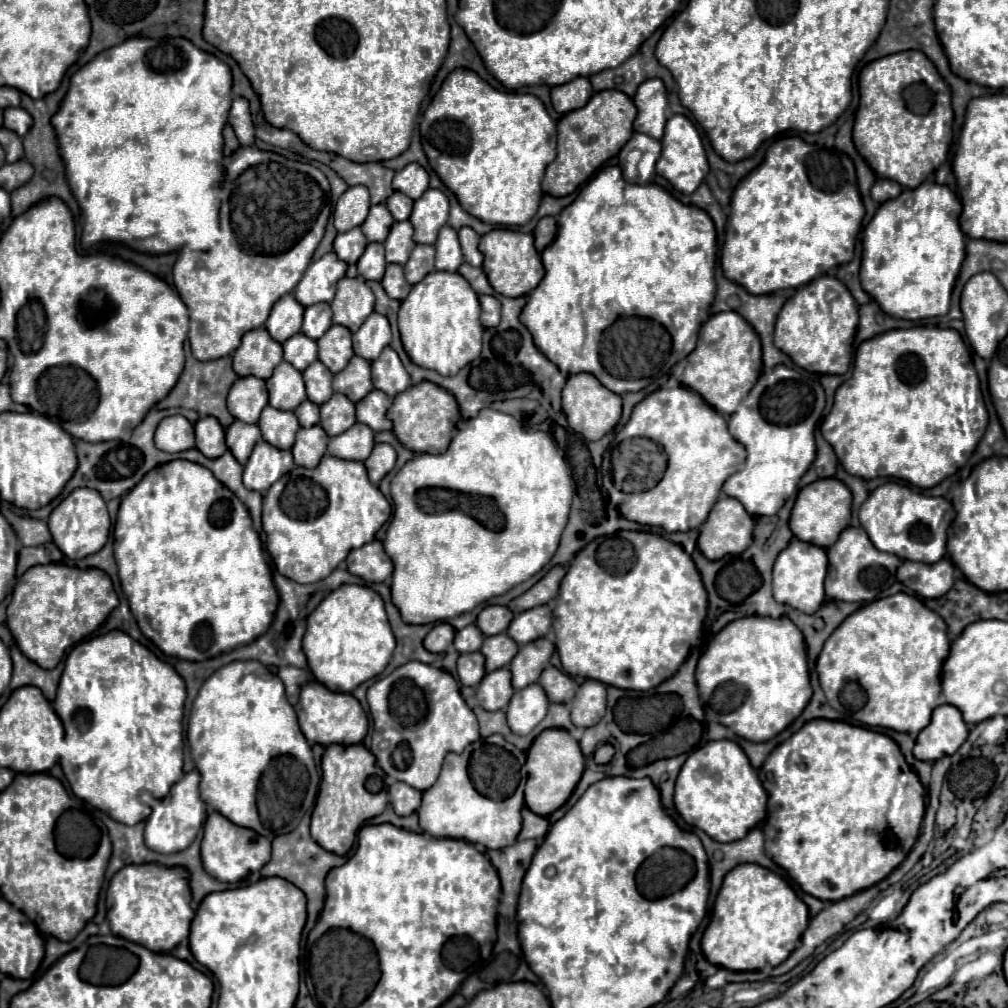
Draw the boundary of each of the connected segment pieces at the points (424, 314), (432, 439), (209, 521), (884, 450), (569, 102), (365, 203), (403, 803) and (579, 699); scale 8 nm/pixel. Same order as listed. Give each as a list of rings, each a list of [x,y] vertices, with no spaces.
[[[431,271],[421,283],[413,285],[409,297],[399,309],[401,341],[415,365],[433,369],[439,375],[457,375],[481,353],[483,327],[479,323],[481,307],[477,293],[459,273]]]
[[[423,381],[419,385],[409,387],[407,391],[399,393],[387,411],[387,417],[393,421],[395,437],[415,453],[445,453],[449,441],[453,437],[453,429],[459,421],[459,407],[455,397],[439,389],[439,385]]]
[[[177,459],[147,473],[135,489],[123,495],[113,537],[119,579],[131,613],[141,633],[165,655],[207,661],[251,643],[269,629],[279,593],[263,557],[261,539],[253,529],[247,507],[203,465]]]
[[[911,327],[885,331],[859,345],[853,375],[837,389],[835,405],[823,419],[821,433],[849,475],[861,479],[894,478],[929,489],[967,463],[985,427],[987,408],[971,353],[961,335],[955,329]]]
[[[577,77],[565,85],[557,85],[551,89],[551,103],[555,107],[557,113],[565,115],[569,111],[575,111],[579,107],[583,107],[589,97],[591,97],[593,89],[587,77]]]
[[[363,185],[349,187],[337,201],[335,229],[339,233],[345,233],[345,231],[351,231],[353,227],[363,225],[363,221],[367,219],[369,207],[371,203],[369,203],[367,189],[363,189]]]
[[[395,781],[389,785],[389,801],[397,815],[407,817],[421,805],[421,791],[409,787],[407,783]]]
[[[587,679],[573,697],[571,721],[577,727],[593,727],[605,713],[605,685]]]

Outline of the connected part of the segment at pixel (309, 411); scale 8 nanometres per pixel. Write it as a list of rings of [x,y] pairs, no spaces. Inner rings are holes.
[[[303,401],[299,405],[299,409],[295,409],[295,415],[301,423],[301,427],[311,427],[319,423],[319,405],[311,403],[311,401]]]

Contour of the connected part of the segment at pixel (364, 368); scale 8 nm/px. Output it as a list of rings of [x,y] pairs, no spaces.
[[[353,357],[349,365],[333,377],[333,391],[343,393],[353,403],[361,401],[373,389],[371,383],[371,363],[363,357]]]

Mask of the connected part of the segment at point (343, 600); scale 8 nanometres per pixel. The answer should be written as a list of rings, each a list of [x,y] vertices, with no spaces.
[[[341,585],[329,593],[307,619],[303,651],[317,683],[337,693],[351,693],[361,683],[383,673],[391,661],[395,637],[381,597],[363,585]]]

